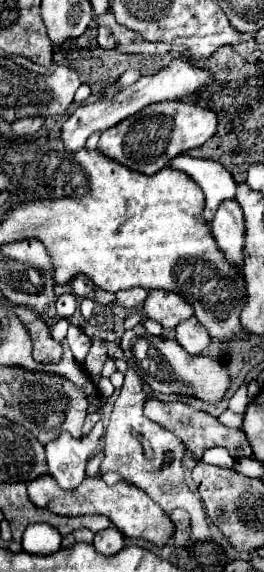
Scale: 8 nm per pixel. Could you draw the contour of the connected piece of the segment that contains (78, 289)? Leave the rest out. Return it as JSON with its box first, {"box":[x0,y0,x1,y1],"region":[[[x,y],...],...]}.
{"box":[70,275,94,297],"region":[[[85,275],[76,276],[71,282],[70,286],[75,295],[86,297],[92,289],[94,289],[94,285],[92,285],[92,281],[88,279]]]}

